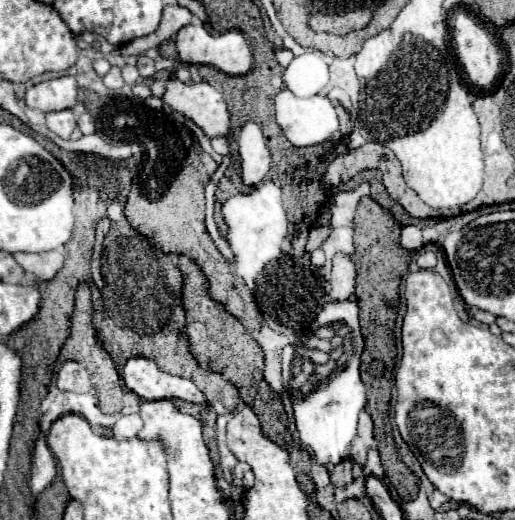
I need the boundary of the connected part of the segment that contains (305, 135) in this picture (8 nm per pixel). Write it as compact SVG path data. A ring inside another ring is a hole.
M282 90L282 92L278 92L274 96L274 108L276 108L276 122L278 122L278 126L282 128L286 140L292 146L296 146L296 148L322 144L324 140L328 140L338 130L336 110L334 110L332 102L326 96L316 94L312 98L298 98L290 90Z

